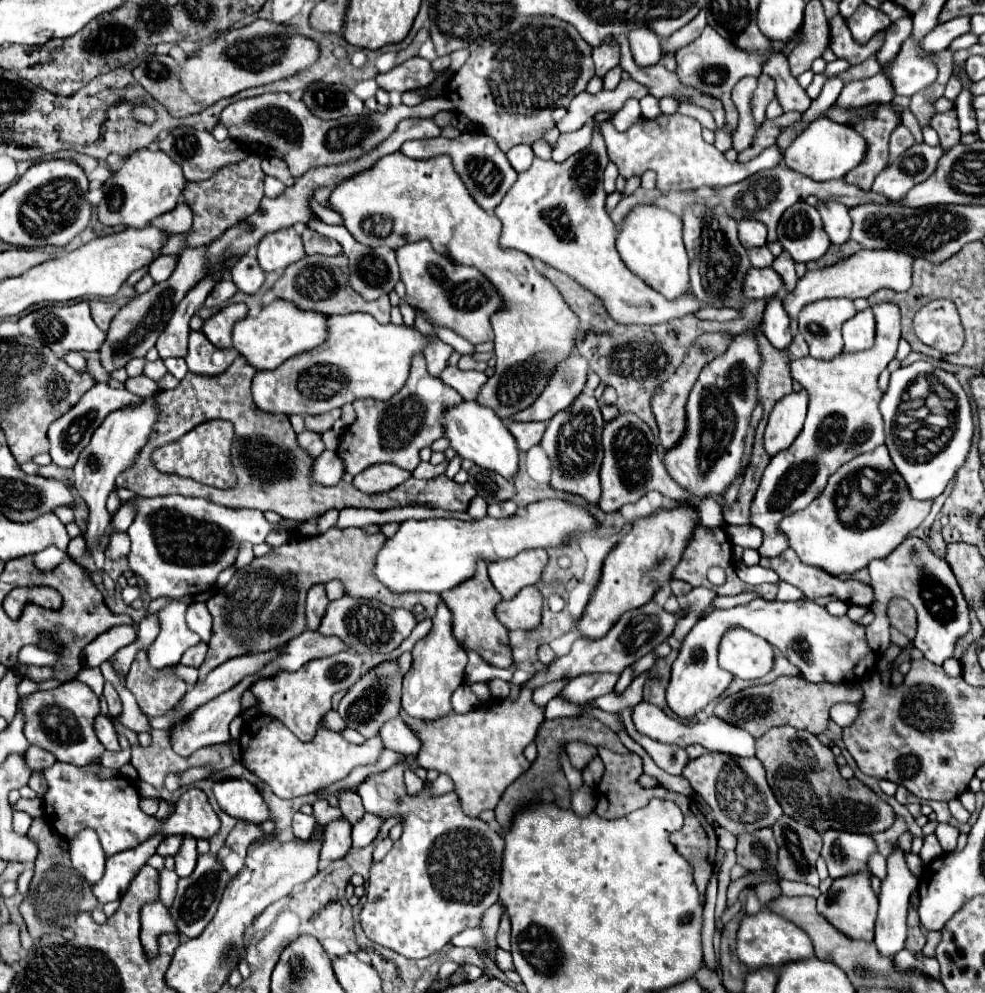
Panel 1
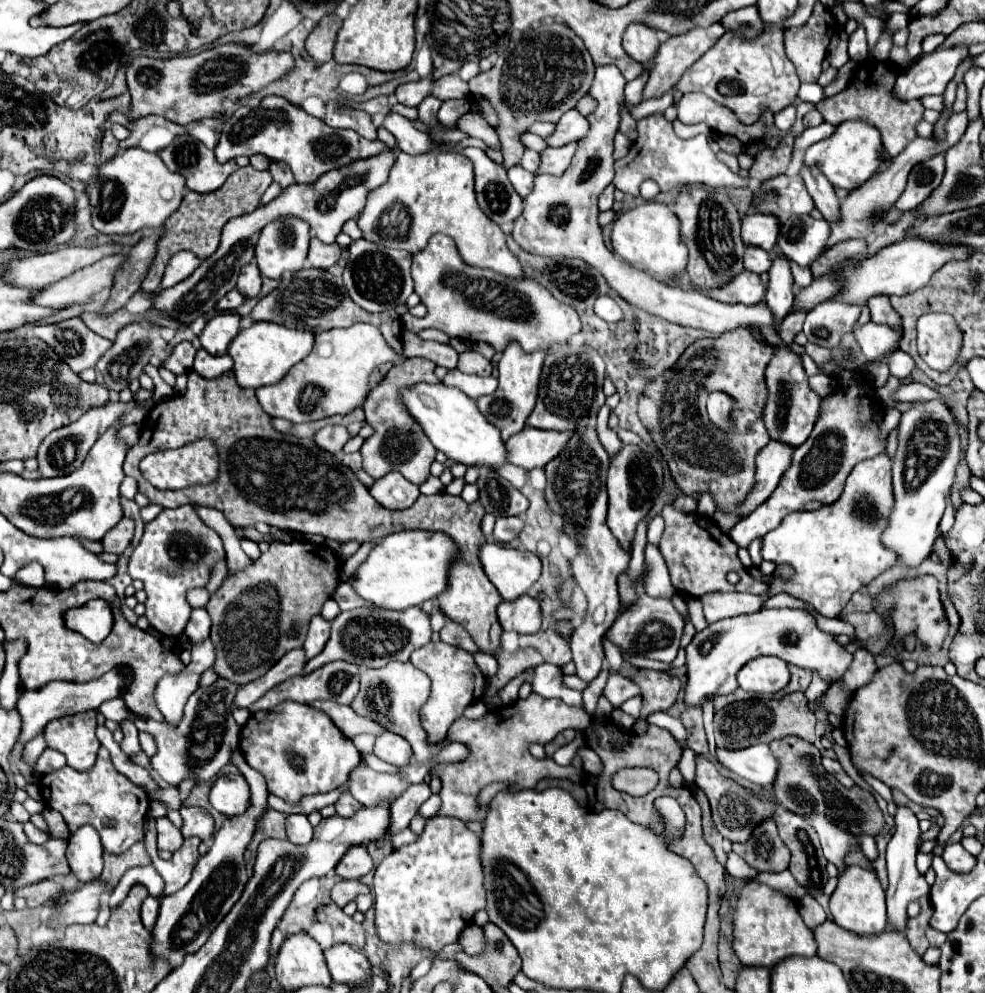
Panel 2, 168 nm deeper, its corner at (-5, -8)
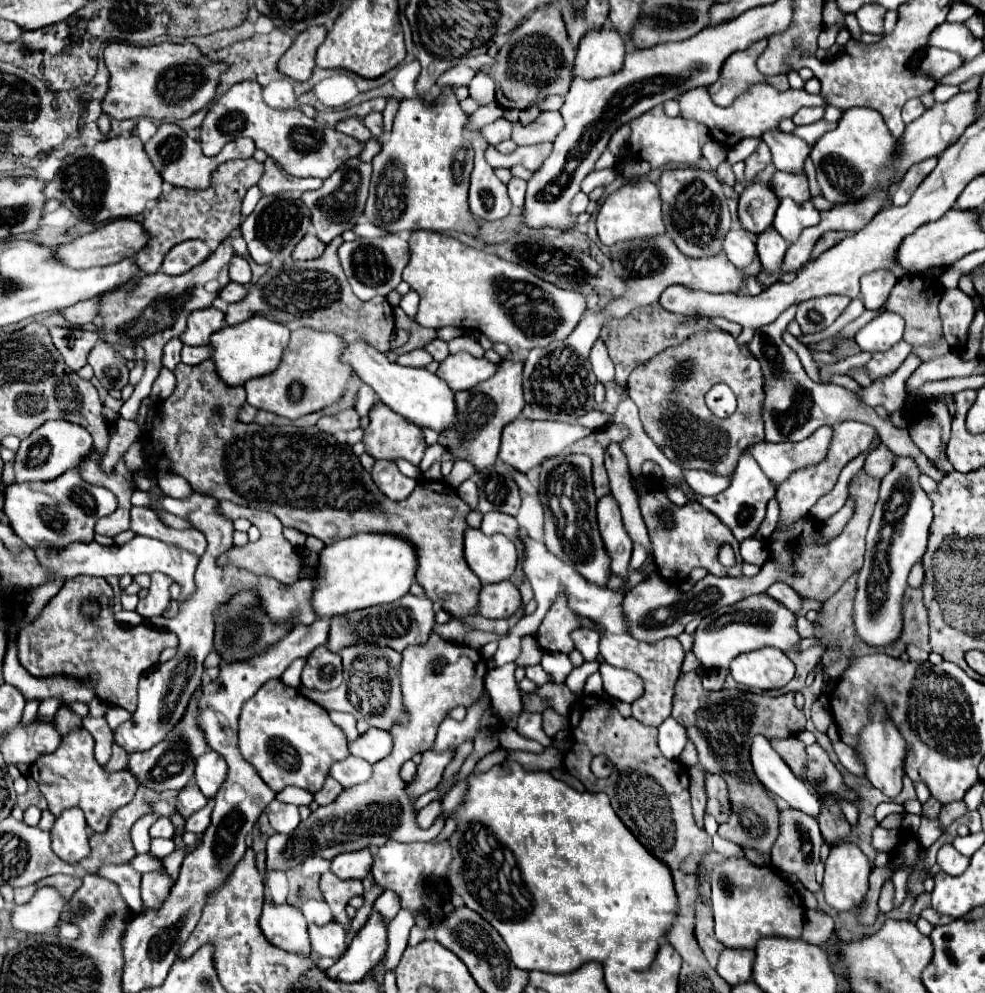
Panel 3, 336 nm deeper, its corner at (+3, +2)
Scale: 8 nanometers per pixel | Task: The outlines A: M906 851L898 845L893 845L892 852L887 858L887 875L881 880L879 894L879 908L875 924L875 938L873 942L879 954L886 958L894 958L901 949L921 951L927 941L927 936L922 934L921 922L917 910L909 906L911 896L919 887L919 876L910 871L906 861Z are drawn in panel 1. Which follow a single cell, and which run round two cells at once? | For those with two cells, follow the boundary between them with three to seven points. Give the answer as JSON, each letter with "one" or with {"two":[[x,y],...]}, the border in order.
{"A":{"two":[[910,907],[906,915],[905,947]]}}

